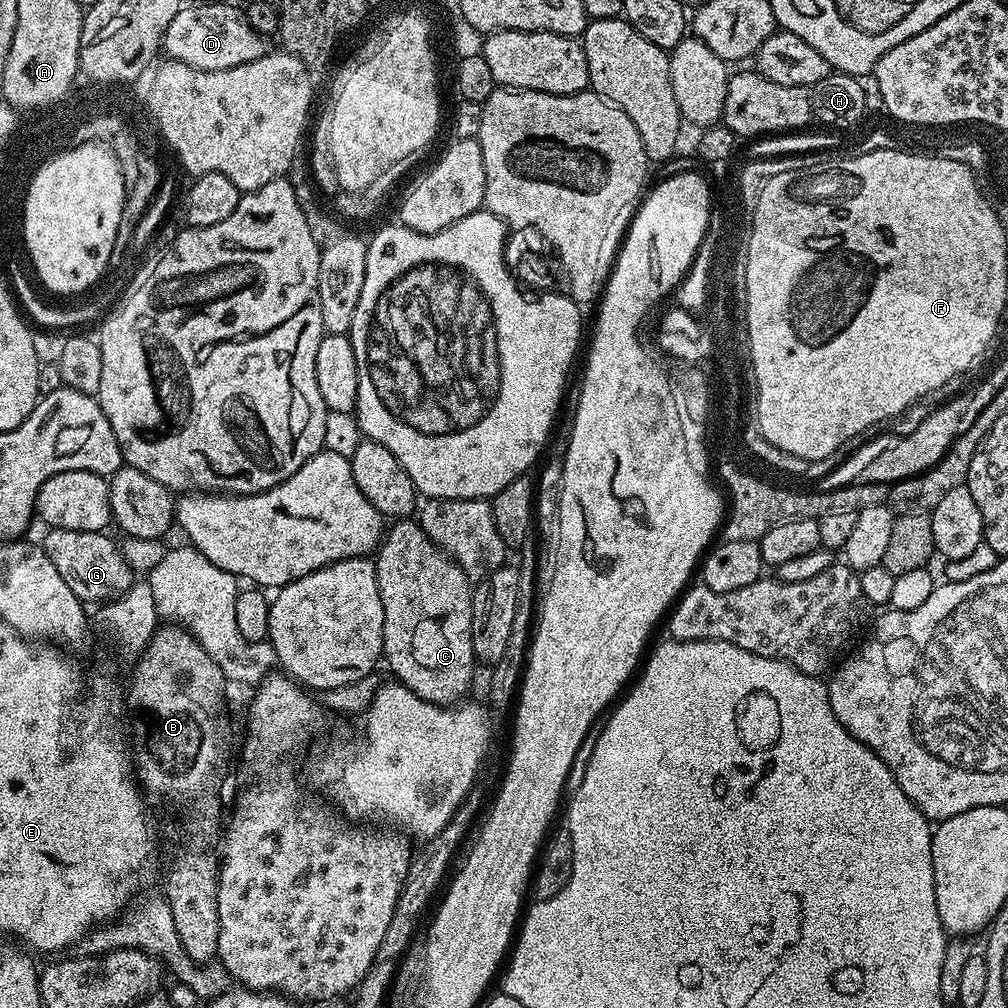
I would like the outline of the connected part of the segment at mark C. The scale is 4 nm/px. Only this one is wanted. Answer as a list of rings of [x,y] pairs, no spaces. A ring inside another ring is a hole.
[[[414,520],[395,521],[384,534],[375,555],[376,581],[383,608],[383,661],[388,664],[399,683],[407,686],[431,704],[450,706],[461,701],[474,678],[472,646],[472,584],[468,576],[454,563]]]

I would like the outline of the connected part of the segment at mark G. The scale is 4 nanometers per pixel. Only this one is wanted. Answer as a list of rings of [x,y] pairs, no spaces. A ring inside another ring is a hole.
[[[54,528],[45,531],[42,545],[54,562],[55,569],[70,586],[77,598],[83,602],[98,600],[109,602],[130,590],[134,583],[132,567],[124,561],[124,549],[108,537],[107,531],[87,532],[86,530],[62,530]]]

